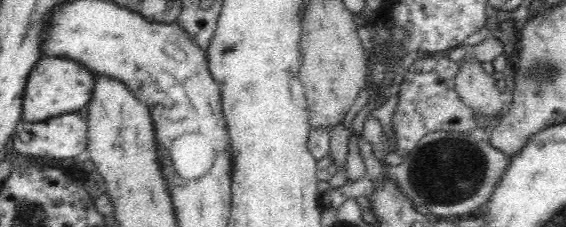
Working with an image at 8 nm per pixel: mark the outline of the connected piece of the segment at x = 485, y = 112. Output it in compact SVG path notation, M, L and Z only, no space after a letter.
M469 54L464 62L460 62L459 72L455 77L457 94L476 117L500 118L506 109L502 93L495 86L497 81L486 74L480 64L480 61Z

